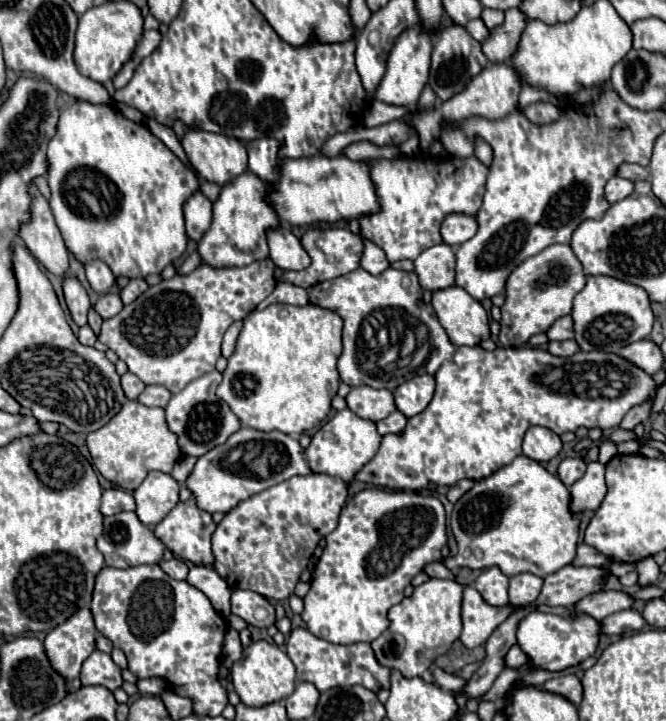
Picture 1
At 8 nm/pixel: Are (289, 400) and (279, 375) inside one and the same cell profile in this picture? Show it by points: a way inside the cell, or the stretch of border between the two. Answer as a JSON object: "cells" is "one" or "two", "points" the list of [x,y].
{"cells":"one","points":[[280,388]]}

